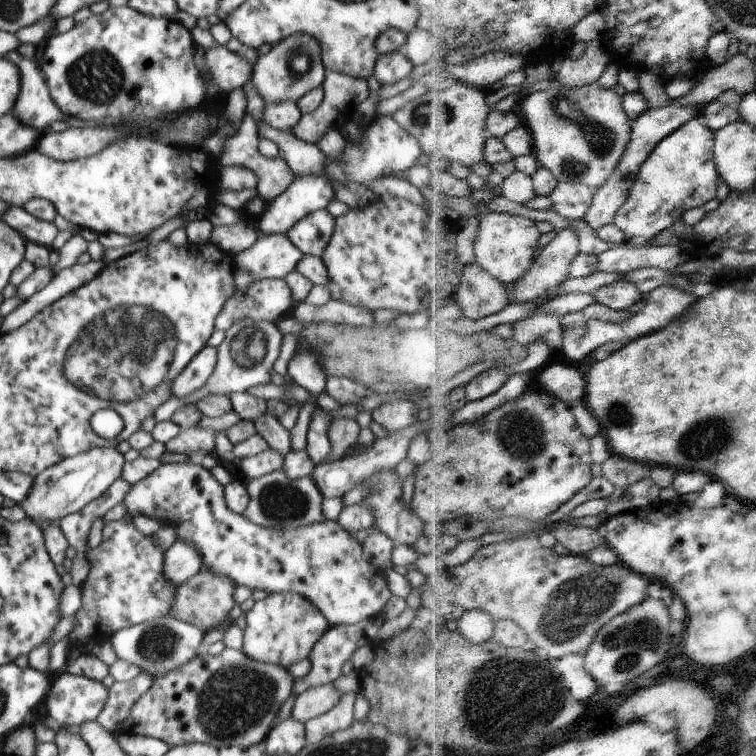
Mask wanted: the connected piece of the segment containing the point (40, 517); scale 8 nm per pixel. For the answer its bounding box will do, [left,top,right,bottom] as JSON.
[18,447,125,524]

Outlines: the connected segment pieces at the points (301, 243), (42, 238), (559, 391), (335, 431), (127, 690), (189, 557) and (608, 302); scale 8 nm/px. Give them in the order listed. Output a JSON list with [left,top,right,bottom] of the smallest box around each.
[[285,209,335,257],[3,206,58,246],[538,364,587,406],[321,416,361,463],[96,671,155,734],[163,540,202,589],[592,279,643,310]]

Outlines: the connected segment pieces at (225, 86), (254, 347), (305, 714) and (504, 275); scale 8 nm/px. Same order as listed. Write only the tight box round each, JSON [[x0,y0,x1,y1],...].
[[205,45,253,94],[154,319,282,422],[291,683,342,723],[477,212,542,285]]

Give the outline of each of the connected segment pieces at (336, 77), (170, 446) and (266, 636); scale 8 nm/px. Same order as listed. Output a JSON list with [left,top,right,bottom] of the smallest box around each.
[[291,70,369,145],[166,427,215,455],[241,593,330,670]]

